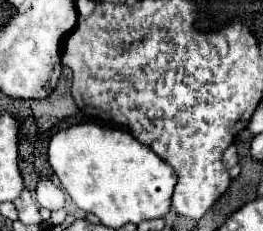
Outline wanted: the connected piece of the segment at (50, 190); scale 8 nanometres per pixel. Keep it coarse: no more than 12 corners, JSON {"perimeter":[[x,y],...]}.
{"perimeter":[[52,180],[38,182],[42,208],[64,208],[66,194]]}

